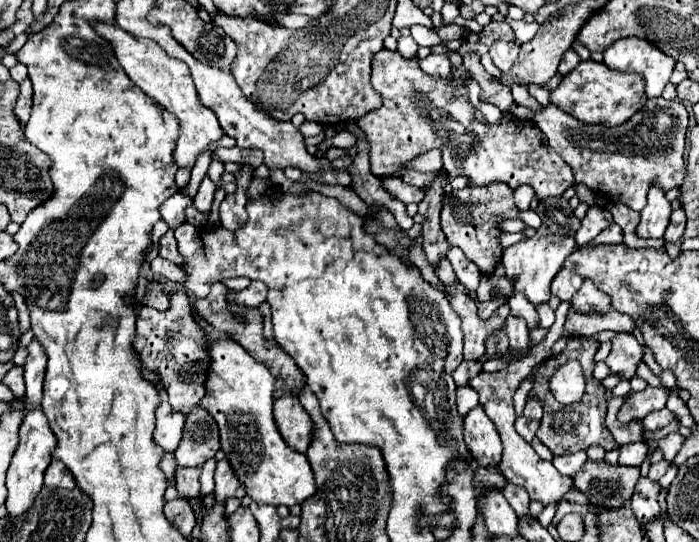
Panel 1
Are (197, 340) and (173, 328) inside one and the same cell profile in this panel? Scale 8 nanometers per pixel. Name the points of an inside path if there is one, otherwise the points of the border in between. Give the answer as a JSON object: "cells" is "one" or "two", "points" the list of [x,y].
{"cells":"one","points":[[187,326]]}

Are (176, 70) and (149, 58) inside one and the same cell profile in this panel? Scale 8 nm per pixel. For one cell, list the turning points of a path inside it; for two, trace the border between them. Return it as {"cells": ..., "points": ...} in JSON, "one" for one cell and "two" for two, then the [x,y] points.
{"cells":"one","points":[[163,61]]}

